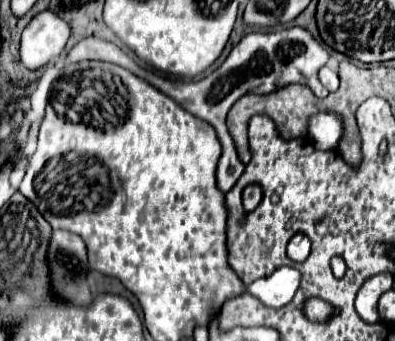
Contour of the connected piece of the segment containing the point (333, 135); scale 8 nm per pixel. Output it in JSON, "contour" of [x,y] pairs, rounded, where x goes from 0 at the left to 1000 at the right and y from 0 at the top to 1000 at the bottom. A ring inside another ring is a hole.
{"contour":[[[823,323],[808,334],[792,334],[782,346],[782,381],[777,399],[787,405],[787,422],[797,422],[797,434],[808,440],[838,440],[848,446],[858,434],[863,399],[868,399],[868,346],[853,328]]]}

